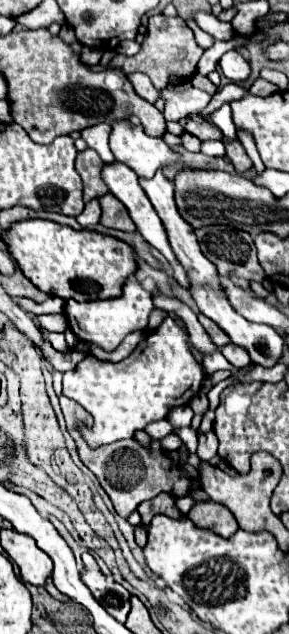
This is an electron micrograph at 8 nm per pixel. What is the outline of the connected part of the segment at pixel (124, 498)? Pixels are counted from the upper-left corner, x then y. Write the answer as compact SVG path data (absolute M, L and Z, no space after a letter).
M66 396L60 398L60 406L62 406L62 414L66 420L68 432L76 442L82 464L98 478L100 486L110 496L118 516L128 518L138 508L138 504L158 496L160 492L170 492L170 496L174 496L174 498L184 498L190 494L190 488L192 488L190 476L182 468L178 470L178 466L172 462L170 454L160 446L158 440L154 440L150 446L142 446L134 438L130 438L130 440L120 440L116 444L108 444L108 446L100 446L100 448L92 450L82 440L80 432L74 428L74 422L78 422L78 420L90 426L92 416L88 416L88 412L84 412L84 408L80 408L74 400L68 400Z

